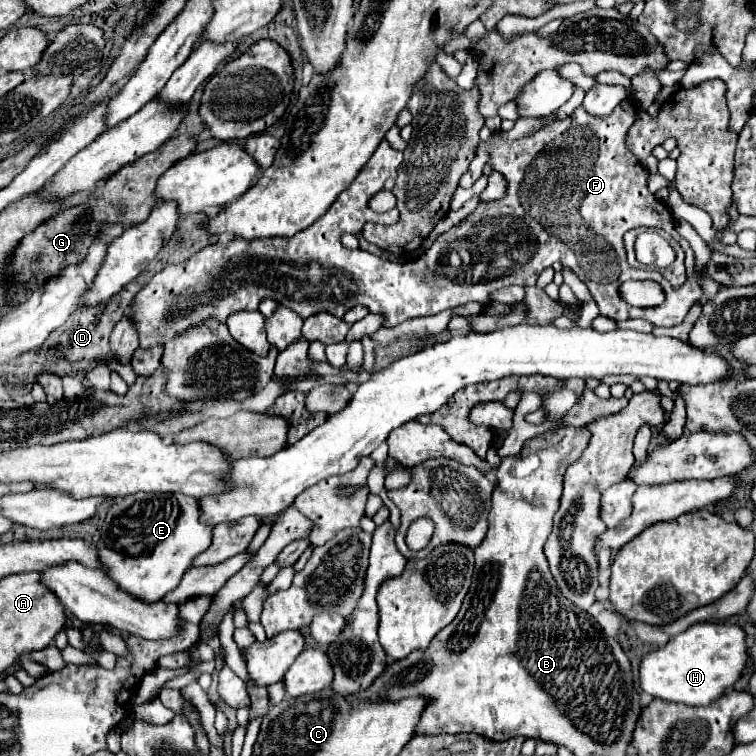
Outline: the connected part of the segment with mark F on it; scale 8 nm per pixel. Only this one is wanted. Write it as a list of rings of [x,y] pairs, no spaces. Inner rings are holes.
[[[626,99],[622,105],[618,105],[608,117],[596,117],[596,115],[590,115],[582,107],[576,107],[570,117],[540,129],[532,137],[524,137],[518,141],[490,141],[490,147],[488,147],[490,163],[508,181],[506,195],[498,201],[478,203],[474,213],[470,213],[464,221],[460,221],[450,231],[442,233],[422,257],[410,263],[390,263],[386,259],[380,259],[360,249],[358,251],[346,249],[340,243],[340,237],[344,233],[362,230],[366,221],[391,225],[399,219],[399,211],[388,211],[384,215],[378,215],[368,209],[368,199],[384,187],[384,181],[388,177],[396,177],[396,169],[402,163],[402,151],[392,149],[382,139],[382,143],[372,153],[372,157],[362,167],[362,171],[356,175],[352,185],[344,189],[338,195],[338,199],[332,203],[332,207],[326,211],[326,215],[318,219],[314,225],[310,225],[306,231],[290,239],[274,237],[274,239],[244,241],[236,237],[228,243],[214,243],[214,245],[204,247],[190,259],[176,265],[168,265],[166,269],[156,273],[152,281],[134,297],[134,307],[130,309],[130,317],[136,323],[136,329],[140,335],[140,347],[148,349],[152,345],[164,345],[166,339],[172,339],[174,335],[180,335],[188,327],[202,323],[206,317],[214,317],[220,323],[224,323],[230,313],[256,311],[260,299],[264,297],[270,297],[278,301],[280,305],[290,307],[302,319],[320,311],[332,313],[336,317],[344,317],[348,307],[360,303],[360,305],[366,305],[372,313],[384,313],[386,327],[396,327],[404,319],[436,315],[444,309],[466,305],[470,301],[488,305],[488,295],[492,291],[506,287],[510,283],[534,285],[538,275],[546,267],[550,267],[554,261],[560,261],[562,265],[570,267],[580,277],[580,281],[588,285],[594,301],[598,303],[600,315],[616,319],[616,321],[640,317],[660,327],[674,327],[682,323],[688,309],[704,293],[698,281],[692,277],[696,259],[694,259],[694,251],[690,243],[676,231],[670,209],[666,205],[662,207],[662,203],[658,203],[654,195],[648,191],[646,187],[648,171],[640,165],[638,159],[634,159],[634,155],[624,145],[626,133],[630,129],[630,123],[634,123],[636,113],[638,109],[632,99]],[[634,227],[662,229],[682,245],[682,249],[686,251],[686,269],[688,269],[688,279],[682,287],[676,289],[662,275],[650,275],[648,271],[630,267],[626,263],[624,233]],[[642,279],[658,281],[662,285],[666,293],[666,301],[660,307],[652,307],[652,309],[632,307],[620,297],[618,291],[622,283],[642,281]]]

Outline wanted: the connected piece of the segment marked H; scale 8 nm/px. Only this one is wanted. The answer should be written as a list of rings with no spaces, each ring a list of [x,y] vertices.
[[[696,623],[694,627],[686,629],[684,633],[676,635],[668,645],[648,653],[640,665],[640,687],[642,691],[650,693],[652,697],[664,701],[676,701],[686,705],[710,705],[718,697],[726,693],[744,673],[748,667],[748,641],[742,627],[732,623]]]

